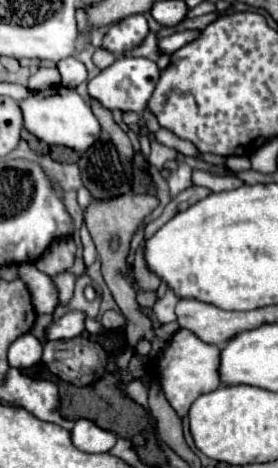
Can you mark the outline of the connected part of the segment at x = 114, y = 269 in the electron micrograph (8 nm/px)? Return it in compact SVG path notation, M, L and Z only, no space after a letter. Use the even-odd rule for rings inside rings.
M122 194L118 198L110 198L106 202L98 202L98 200L92 200L84 212L84 222L86 222L86 228L96 244L96 250L98 250L98 256L100 256L100 262L102 262L102 276L104 276L104 282L108 286L108 290L112 292L116 304L120 306L120 310L124 312L124 316L128 318L130 326L126 328L126 336L128 336L128 344L134 348L136 342L140 338L148 338L152 342L152 352L150 356L156 356L164 350L166 342L158 342L152 334L152 322L150 318L142 316L140 314L140 308L136 304L136 292L138 292L138 286L134 284L132 276L128 274L128 268L126 268L126 254L128 254L128 248L130 248L130 240L136 232L136 228L142 224L144 216L150 214L154 208L158 206L158 200L154 196L136 196L136 194Z

